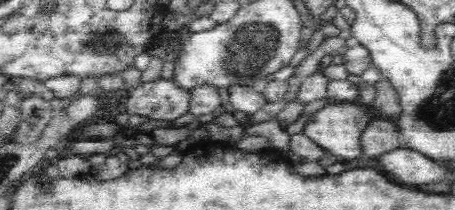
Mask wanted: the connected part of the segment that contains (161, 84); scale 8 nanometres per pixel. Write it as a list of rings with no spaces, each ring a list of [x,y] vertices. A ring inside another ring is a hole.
[[[159,79],[134,87],[123,100],[126,112],[143,115],[151,119],[173,121],[187,113],[190,105],[190,91],[179,88],[174,82]]]

